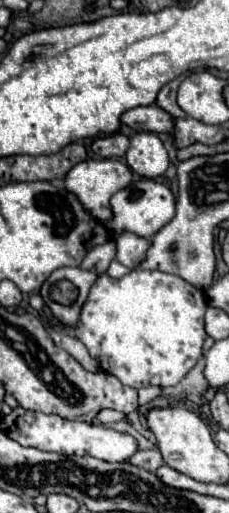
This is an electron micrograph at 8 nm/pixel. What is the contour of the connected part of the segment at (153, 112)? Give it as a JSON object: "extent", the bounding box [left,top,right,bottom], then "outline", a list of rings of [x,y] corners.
{"extent":[121,105,173,133],"outline":[[[147,105],[147,107],[135,107],[129,109],[121,117],[123,125],[135,129],[135,131],[151,131],[151,133],[173,133],[173,117],[163,111],[157,105]]]}

